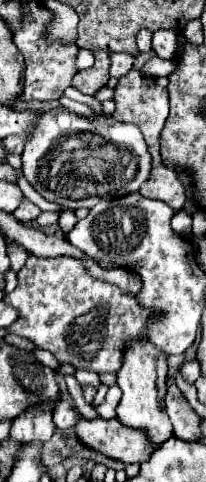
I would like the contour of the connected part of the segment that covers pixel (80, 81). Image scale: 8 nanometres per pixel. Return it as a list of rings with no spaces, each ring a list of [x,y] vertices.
[[[104,49],[94,51],[96,63],[90,69],[78,71],[72,79],[72,87],[82,91],[84,95],[94,95],[100,87],[106,85],[108,81],[108,69],[110,69],[110,53]]]

